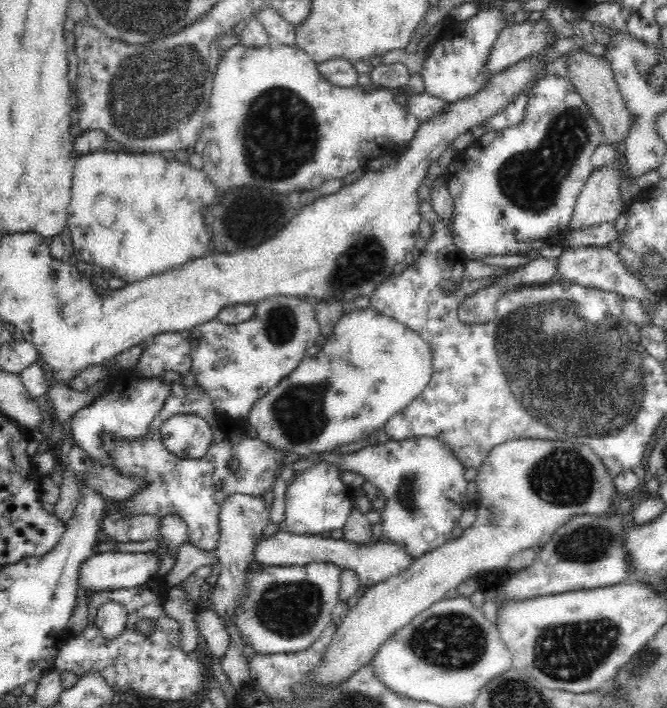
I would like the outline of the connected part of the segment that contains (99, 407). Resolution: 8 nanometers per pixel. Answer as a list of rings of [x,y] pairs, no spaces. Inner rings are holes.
[[[123,370],[122,374],[116,375],[109,381],[110,386],[100,395],[100,398],[76,411],[69,422],[69,431],[74,444],[84,450],[90,459],[106,466],[110,466],[110,462],[102,447],[102,439],[115,436],[125,440],[136,440],[138,436],[146,435],[154,417],[160,412],[164,400],[168,398],[171,386],[170,383],[162,383],[162,376],[140,378],[132,374],[132,370]]]

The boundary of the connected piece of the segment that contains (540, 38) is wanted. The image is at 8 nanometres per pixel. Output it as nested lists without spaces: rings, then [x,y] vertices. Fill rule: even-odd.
[[[541,19],[534,24],[524,21],[520,24],[510,24],[497,36],[490,46],[484,69],[490,76],[506,70],[518,60],[538,52],[546,42],[554,40],[554,30],[550,23]]]

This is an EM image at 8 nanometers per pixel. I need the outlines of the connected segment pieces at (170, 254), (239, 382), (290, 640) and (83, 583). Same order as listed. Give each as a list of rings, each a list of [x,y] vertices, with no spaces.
[[[100,150],[76,159],[71,188],[67,226],[78,261],[102,266],[107,275],[135,283],[208,255],[212,243],[204,226],[203,207],[214,203],[218,189],[203,169],[197,170],[189,163],[168,160],[160,153]]]
[[[278,294],[278,296],[268,296],[268,298],[262,298],[262,300],[255,305],[254,315],[245,322],[235,325],[222,324],[222,322],[219,322],[214,317],[209,322],[198,324],[198,326],[189,328],[189,330],[185,332],[185,336],[190,343],[191,370],[195,374],[196,383],[208,393],[208,396],[218,410],[229,418],[238,418],[238,416],[246,418],[257,400],[260,400],[260,398],[267,395],[273,388],[276,388],[276,386],[280,384],[280,381],[284,380],[287,376],[290,376],[290,373],[294,372],[294,369],[303,360],[307,360],[306,351],[311,346],[315,345],[314,342],[316,342],[316,338],[321,334],[321,328],[318,319],[316,319],[316,306],[318,306],[318,304],[319,301],[315,298],[298,298],[297,296],[284,296],[282,294]]]
[[[328,561],[289,567],[266,567],[250,572],[245,584],[245,595],[235,612],[235,624],[250,652],[262,654],[306,652],[331,624],[332,611],[339,603],[341,569]]]
[[[107,551],[92,554],[78,568],[76,574],[76,585],[78,589],[84,589],[90,593],[112,592],[125,588],[140,586],[148,580],[152,580],[157,574],[158,557],[154,552],[125,553],[118,551]]]

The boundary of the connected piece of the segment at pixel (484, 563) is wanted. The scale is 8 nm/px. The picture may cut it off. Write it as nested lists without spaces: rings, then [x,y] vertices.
[[[560,438],[542,439],[510,439],[488,454],[477,470],[475,480],[479,497],[476,520],[470,528],[456,539],[450,540],[421,557],[415,557],[411,567],[404,572],[392,576],[391,579],[367,587],[358,603],[349,609],[333,636],[328,650],[324,653],[324,664],[316,668],[312,681],[314,683],[340,683],[350,679],[361,667],[374,660],[376,652],[398,630],[404,628],[415,616],[425,608],[430,608],[436,601],[446,599],[447,592],[457,588],[465,580],[476,578],[483,572],[504,572],[510,557],[517,552],[542,547],[550,540],[552,534],[564,526],[574,515],[604,514],[610,511],[615,501],[612,486],[613,476],[608,474],[606,465],[589,448],[588,445],[569,443]]]

